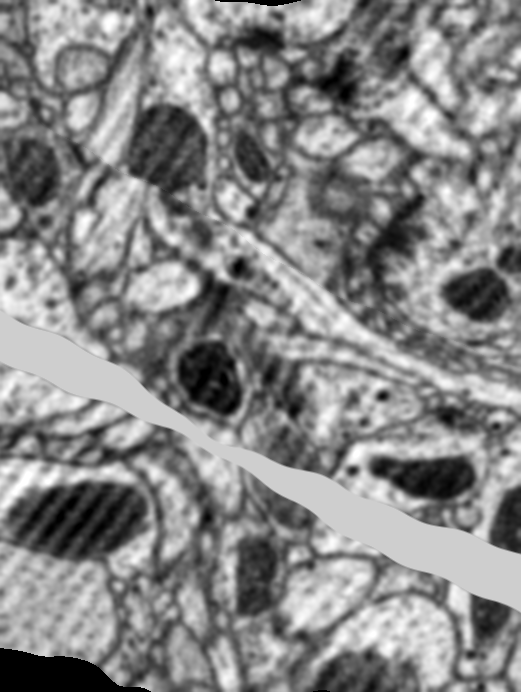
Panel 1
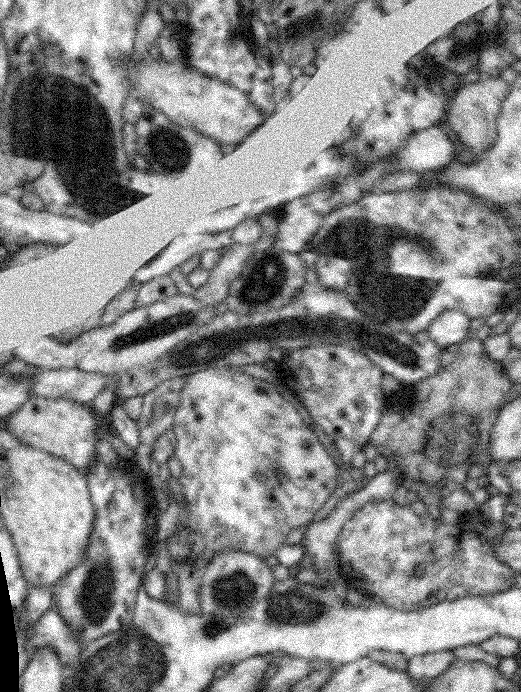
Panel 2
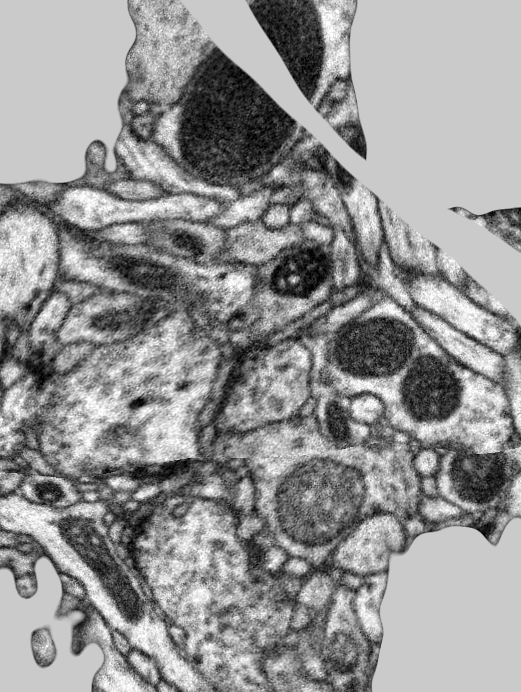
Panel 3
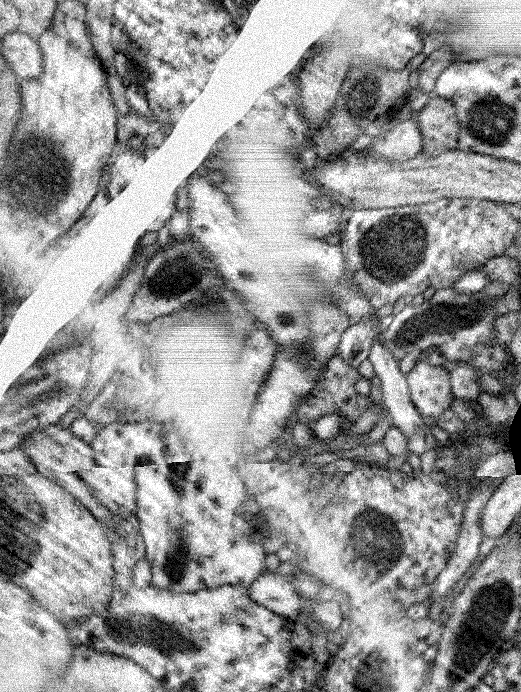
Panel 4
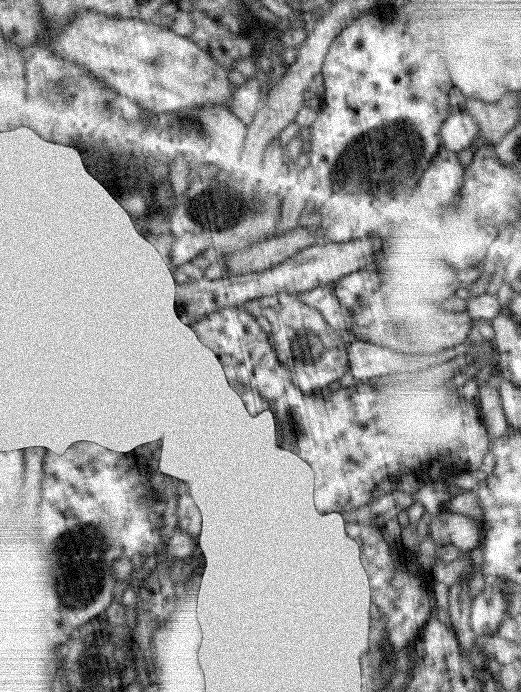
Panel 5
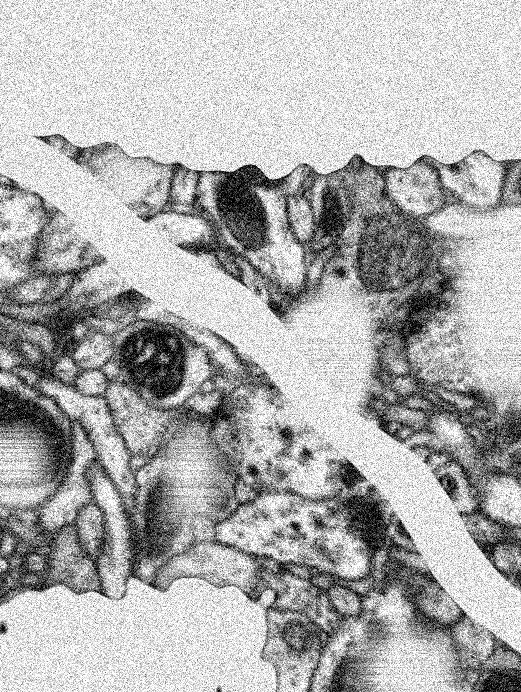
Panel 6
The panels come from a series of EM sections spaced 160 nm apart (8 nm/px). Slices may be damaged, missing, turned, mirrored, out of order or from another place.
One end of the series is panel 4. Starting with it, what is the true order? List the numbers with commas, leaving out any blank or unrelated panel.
4, 1, 6, 3, 2, 5

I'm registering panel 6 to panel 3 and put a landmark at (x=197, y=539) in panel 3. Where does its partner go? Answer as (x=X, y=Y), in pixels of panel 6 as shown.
(x=455, y=339)

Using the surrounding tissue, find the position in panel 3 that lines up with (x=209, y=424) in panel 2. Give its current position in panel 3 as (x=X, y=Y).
(x=122, y=374)

